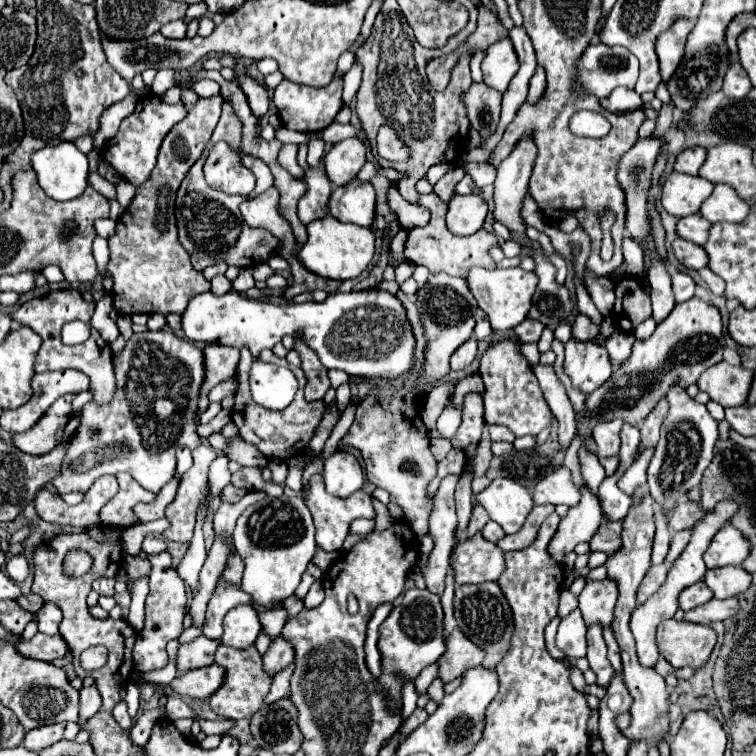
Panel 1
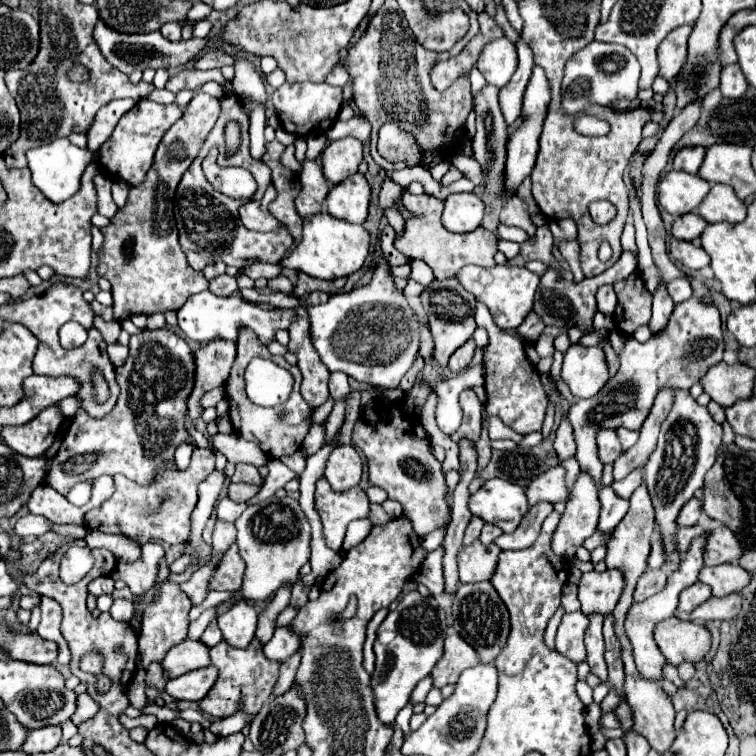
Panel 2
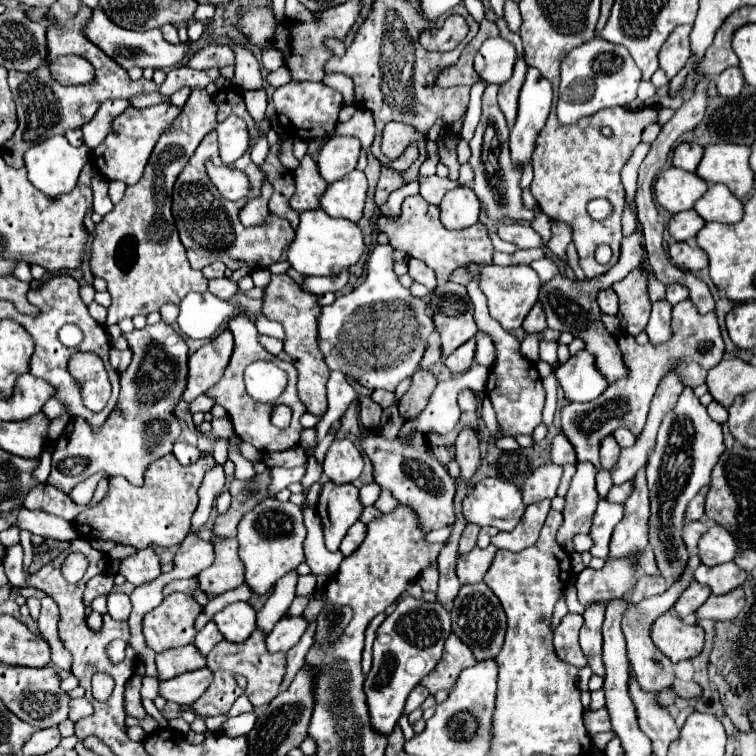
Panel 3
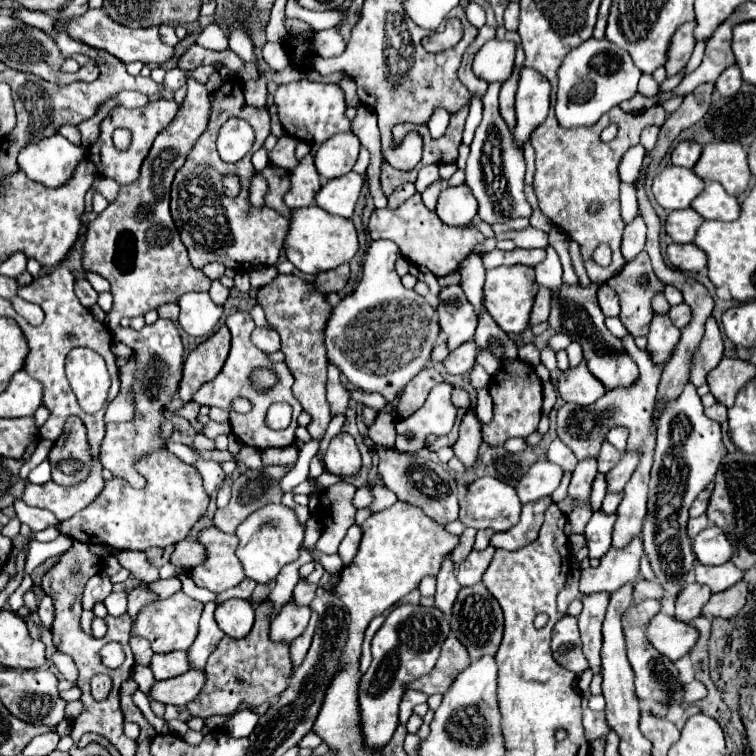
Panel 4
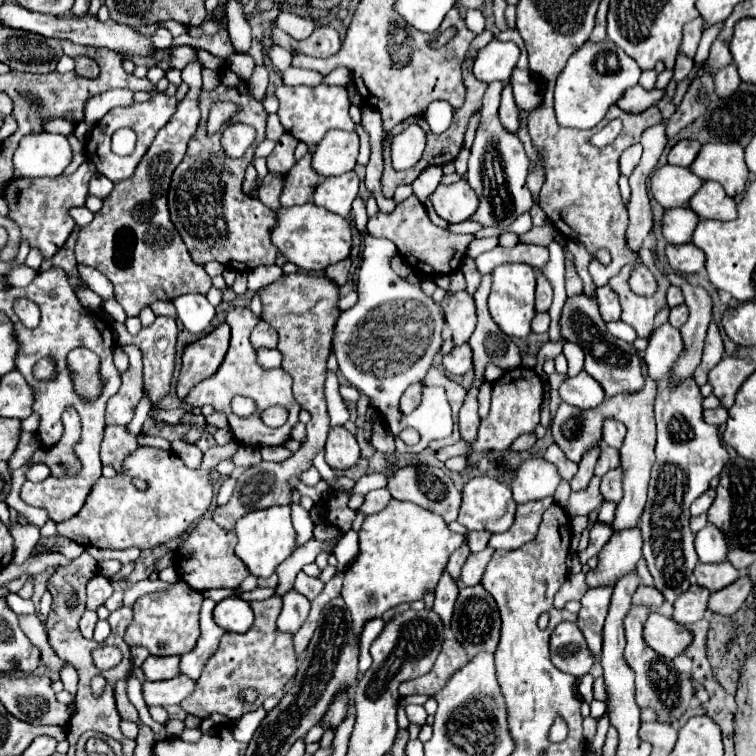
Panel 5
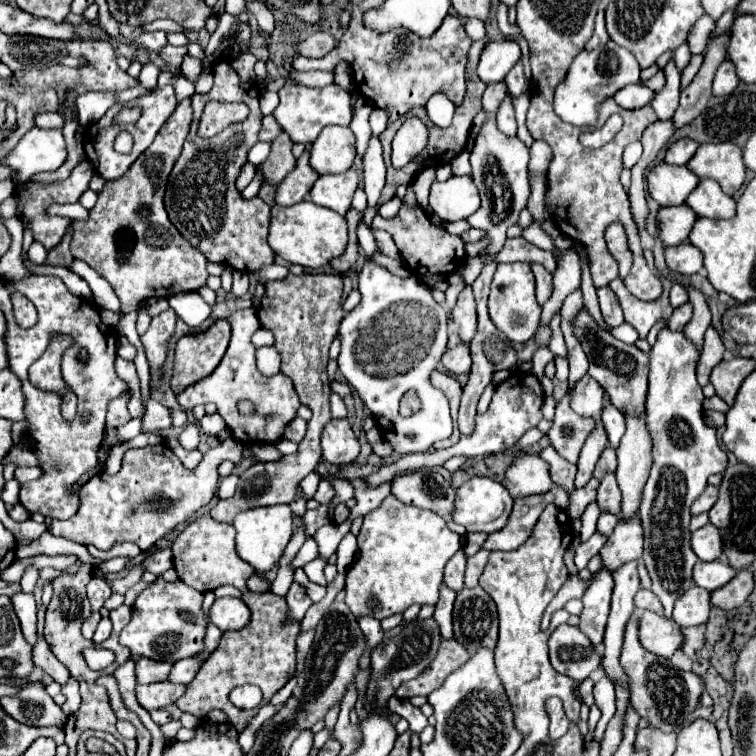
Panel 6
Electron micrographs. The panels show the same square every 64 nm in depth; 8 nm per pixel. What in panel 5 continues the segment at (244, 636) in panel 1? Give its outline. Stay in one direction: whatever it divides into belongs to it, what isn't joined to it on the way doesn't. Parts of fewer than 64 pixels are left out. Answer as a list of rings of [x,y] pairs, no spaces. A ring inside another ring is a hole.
[[[236,596],[218,602],[214,608],[214,622],[226,632],[242,634],[252,626],[252,620],[254,620],[254,614],[250,604]]]

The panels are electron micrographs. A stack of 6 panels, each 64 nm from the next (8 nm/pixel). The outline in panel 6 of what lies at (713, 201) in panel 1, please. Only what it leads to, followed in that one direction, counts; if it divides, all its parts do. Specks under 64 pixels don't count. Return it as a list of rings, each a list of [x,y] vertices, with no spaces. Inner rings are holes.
[[[700,180],[700,184],[690,192],[686,204],[706,218],[732,218],[736,214],[734,198],[726,196],[716,184],[716,180]]]

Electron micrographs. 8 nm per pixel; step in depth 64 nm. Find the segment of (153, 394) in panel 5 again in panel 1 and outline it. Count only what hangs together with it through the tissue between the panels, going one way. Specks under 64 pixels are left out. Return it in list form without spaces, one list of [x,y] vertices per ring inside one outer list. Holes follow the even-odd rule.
[[[170,330],[132,334],[126,342],[126,348],[114,358],[114,374],[116,374],[116,394],[110,406],[96,406],[88,402],[82,408],[80,426],[76,434],[70,438],[68,452],[64,462],[60,464],[60,476],[52,480],[52,486],[58,494],[88,490],[90,484],[104,474],[128,472],[134,480],[140,482],[142,488],[150,492],[158,492],[166,482],[174,478],[176,470],[176,450],[178,448],[196,448],[200,446],[200,436],[196,434],[196,400],[200,394],[200,384],[204,380],[204,358],[202,350],[192,342],[176,336]]]

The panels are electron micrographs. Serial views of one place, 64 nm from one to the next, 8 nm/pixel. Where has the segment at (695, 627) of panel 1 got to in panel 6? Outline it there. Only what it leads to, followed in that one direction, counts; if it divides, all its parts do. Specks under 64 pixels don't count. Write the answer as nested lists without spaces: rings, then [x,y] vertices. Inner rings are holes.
[[[644,610],[640,616],[640,644],[662,658],[670,658],[674,650],[680,648],[684,636],[674,628],[672,620],[666,620],[660,614]]]

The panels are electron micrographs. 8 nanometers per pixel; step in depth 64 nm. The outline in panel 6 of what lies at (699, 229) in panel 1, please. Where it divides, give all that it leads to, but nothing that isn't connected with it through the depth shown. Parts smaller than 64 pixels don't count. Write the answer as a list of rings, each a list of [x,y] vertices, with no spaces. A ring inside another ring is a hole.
[[[686,204],[680,208],[660,208],[658,210],[658,236],[664,246],[678,246],[688,240],[696,214]]]

